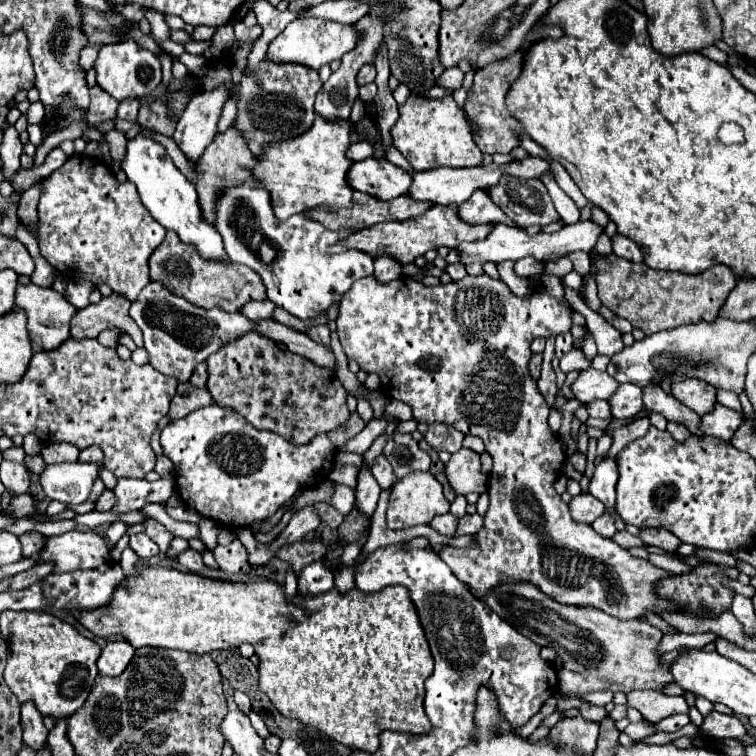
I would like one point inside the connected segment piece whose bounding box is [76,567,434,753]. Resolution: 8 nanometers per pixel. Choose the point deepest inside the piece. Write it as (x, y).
(352, 664)

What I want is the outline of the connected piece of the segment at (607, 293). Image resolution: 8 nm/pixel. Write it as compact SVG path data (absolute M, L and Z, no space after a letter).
M590 253L590 265L594 269L602 305L612 309L616 317L628 319L646 335L662 329L674 329L684 323L714 321L728 293L738 283L734 271L730 271L728 265L722 263L706 269L704 273L690 275L680 271L656 271L650 269L646 263L632 263L614 253L608 257Z

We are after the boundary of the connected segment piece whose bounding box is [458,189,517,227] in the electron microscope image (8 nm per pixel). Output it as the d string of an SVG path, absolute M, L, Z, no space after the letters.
M484 189L474 191L468 201L458 205L458 215L468 223L496 221L496 223L506 223L508 226L517 227L502 213L502 209L498 209L498 205L494 205L494 201L490 201L490 193L486 193Z

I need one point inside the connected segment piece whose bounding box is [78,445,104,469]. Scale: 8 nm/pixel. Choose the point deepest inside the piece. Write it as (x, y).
(94, 453)

